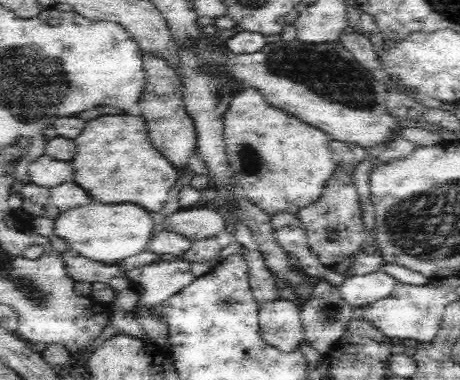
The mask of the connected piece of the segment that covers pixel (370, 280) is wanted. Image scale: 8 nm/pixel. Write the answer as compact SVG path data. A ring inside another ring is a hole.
M381 269L372 274L346 278L340 286L340 297L355 309L388 298L397 280Z

